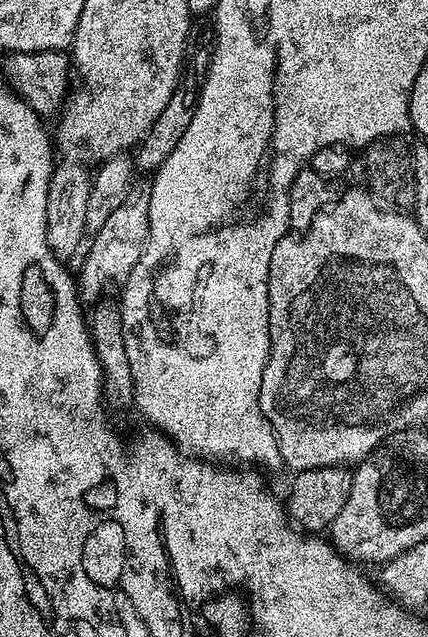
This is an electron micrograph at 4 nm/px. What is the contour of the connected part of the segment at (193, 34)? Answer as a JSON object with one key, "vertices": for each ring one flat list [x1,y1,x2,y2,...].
{"vertices":[[195,25,190,31,190,38,186,42,186,56,182,60,182,73,178,76,178,83,168,96,168,104,164,104,164,112,156,116,156,124,146,133,133,155,134,165,139,171,147,170,153,172,160,169,164,160,172,156,172,151,176,149,176,144,180,144,180,136,184,136,184,131,188,129,188,124,192,124,192,116,196,116,196,104,200,100,202,85,208,72,210,63,210,51,214,45,214,32,209,25]]}

